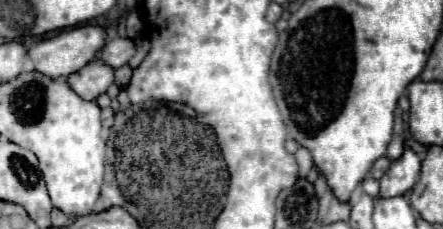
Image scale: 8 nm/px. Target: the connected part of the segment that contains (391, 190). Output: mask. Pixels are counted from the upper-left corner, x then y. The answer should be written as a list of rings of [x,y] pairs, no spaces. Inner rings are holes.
[[[405,148],[403,156],[399,160],[391,162],[391,168],[383,174],[381,182],[381,196],[391,198],[391,196],[399,196],[409,192],[421,172],[421,158],[415,150]]]

